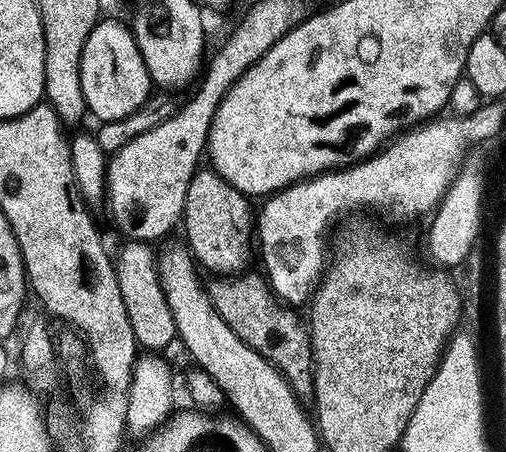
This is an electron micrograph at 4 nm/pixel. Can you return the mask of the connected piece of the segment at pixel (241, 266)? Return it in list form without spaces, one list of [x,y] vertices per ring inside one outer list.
[[[205,166],[193,173],[183,213],[184,239],[194,261],[204,271],[206,268],[209,274],[232,276],[248,269],[245,267],[249,255],[255,252],[255,212],[249,209],[249,204],[250,197],[225,183],[212,167]]]

